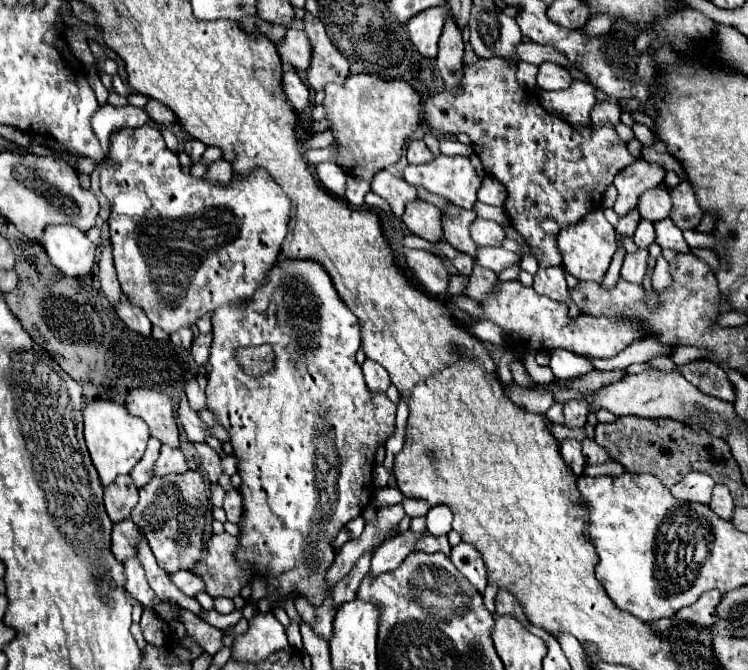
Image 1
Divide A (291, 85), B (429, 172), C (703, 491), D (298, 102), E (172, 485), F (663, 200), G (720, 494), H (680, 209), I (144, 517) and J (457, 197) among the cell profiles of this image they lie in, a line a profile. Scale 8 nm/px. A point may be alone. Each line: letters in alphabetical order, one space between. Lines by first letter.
A D
B J
C
E I
F
G
H

